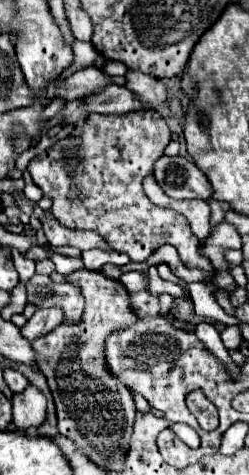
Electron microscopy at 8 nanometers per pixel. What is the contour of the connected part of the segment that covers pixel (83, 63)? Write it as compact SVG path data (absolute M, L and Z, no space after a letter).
M78 39L72 41L72 49L74 49L74 63L70 69L66 69L62 75L59 75L58 81L62 81L72 73L72 71L78 71L78 69L84 69L84 67L90 67L94 65L94 59L98 57L96 49L92 43L82 43Z

